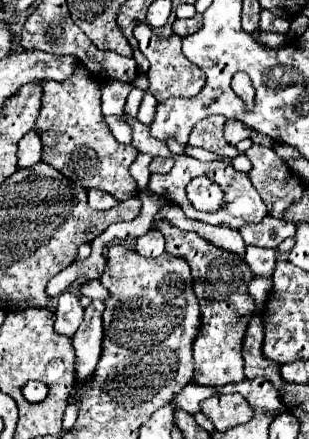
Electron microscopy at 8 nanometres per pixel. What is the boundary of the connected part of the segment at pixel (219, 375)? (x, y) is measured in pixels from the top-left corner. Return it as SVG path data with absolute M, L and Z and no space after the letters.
M155 221L153 227L163 233L165 251L185 259L191 267L193 289L201 307L201 331L193 343L195 383L219 387L225 383L243 381L243 337L247 331L247 321L251 321L255 313L255 299L249 295L247 285L253 281L255 273L243 257L235 257L235 253L227 253L225 249L203 241L197 233L175 229L169 221Z

